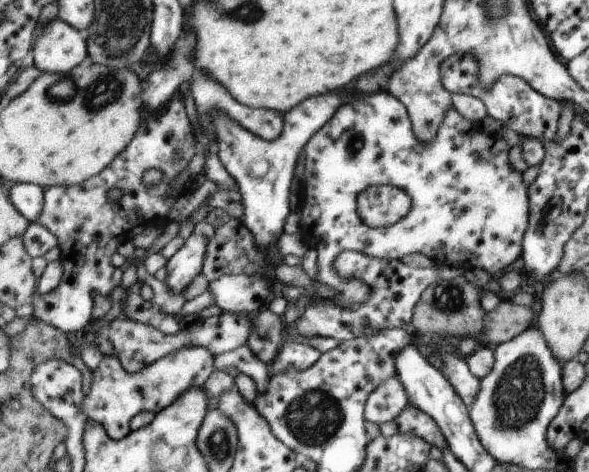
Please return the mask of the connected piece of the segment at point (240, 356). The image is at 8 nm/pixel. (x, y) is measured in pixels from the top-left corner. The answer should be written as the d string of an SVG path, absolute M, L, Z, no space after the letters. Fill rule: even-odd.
M239 345L233 351L215 355L213 369L225 371L228 365L235 367L238 373L248 375L254 381L255 391L259 393L266 391L268 379L266 365L249 351L247 345Z

